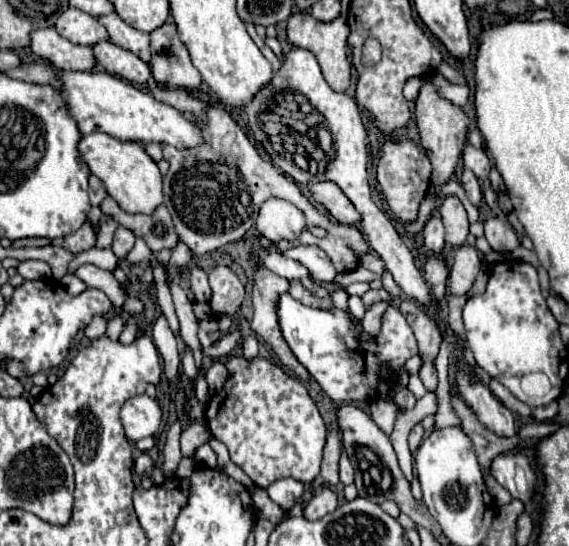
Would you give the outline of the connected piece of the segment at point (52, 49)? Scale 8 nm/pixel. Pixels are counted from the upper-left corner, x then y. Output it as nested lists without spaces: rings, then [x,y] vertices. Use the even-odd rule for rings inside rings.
[[[39,28],[31,32],[29,50],[55,64],[63,70],[91,70],[95,66],[95,56],[89,46],[71,44],[67,38],[59,36],[55,28]]]

